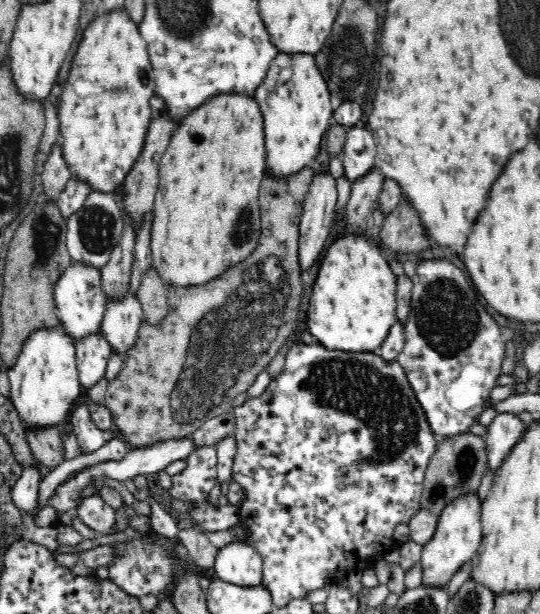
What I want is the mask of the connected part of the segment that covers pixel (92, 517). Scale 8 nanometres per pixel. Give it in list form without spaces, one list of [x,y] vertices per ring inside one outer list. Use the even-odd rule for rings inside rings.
[[[99,492],[83,497],[76,511],[78,519],[98,535],[110,533],[115,525],[115,508],[107,504]]]

